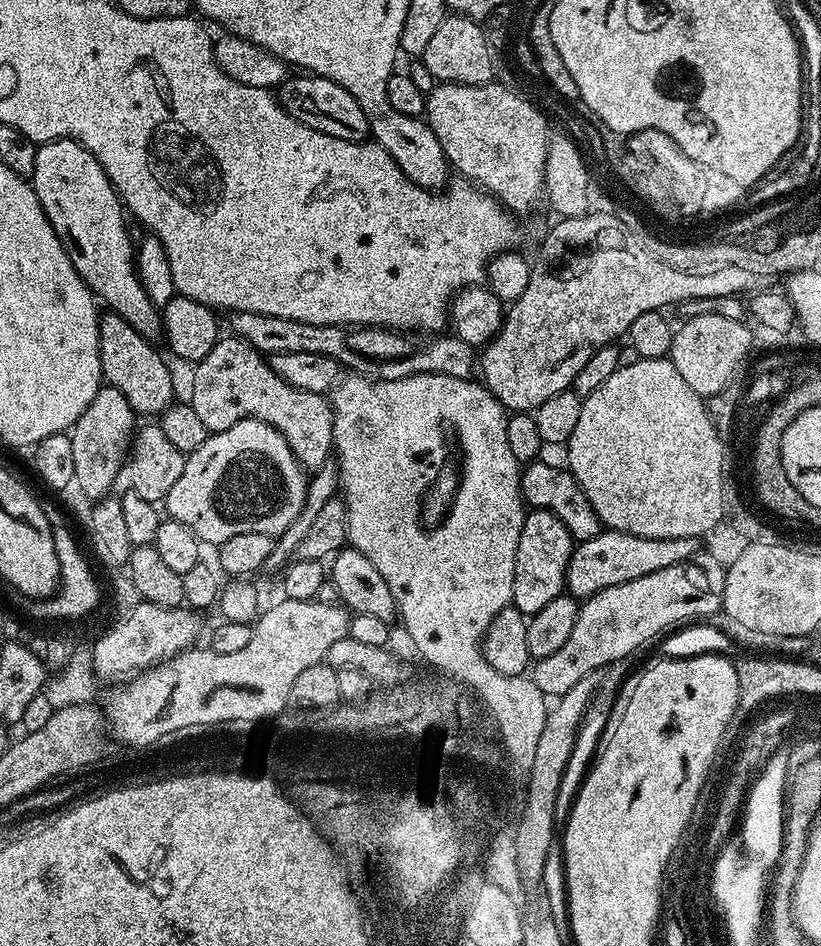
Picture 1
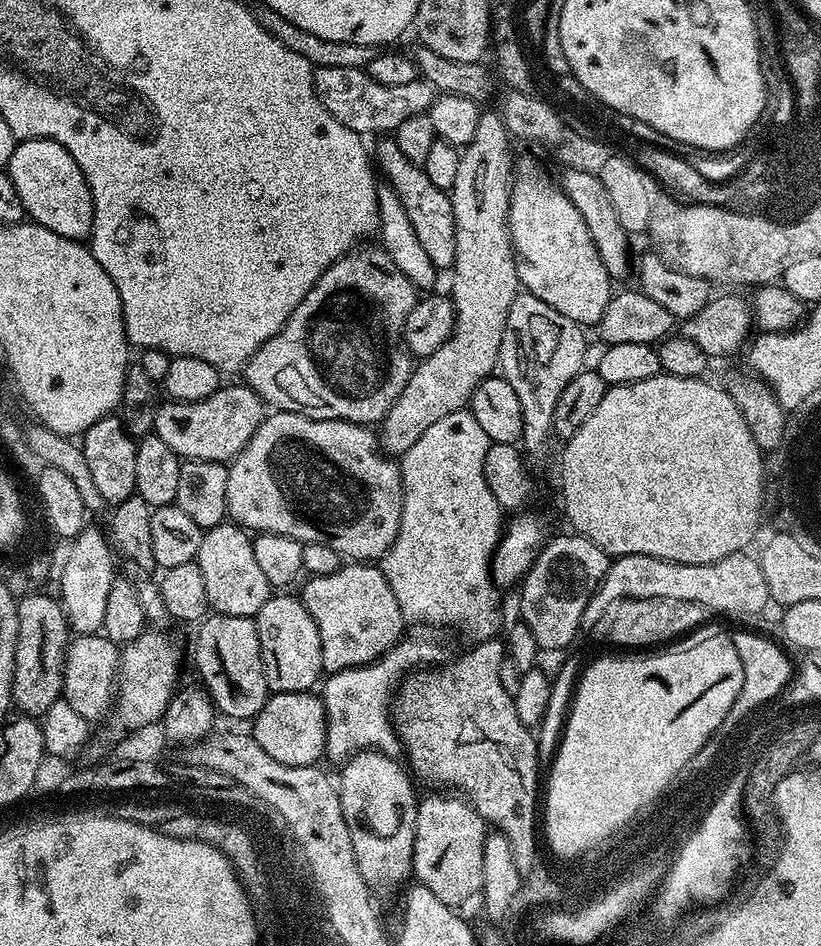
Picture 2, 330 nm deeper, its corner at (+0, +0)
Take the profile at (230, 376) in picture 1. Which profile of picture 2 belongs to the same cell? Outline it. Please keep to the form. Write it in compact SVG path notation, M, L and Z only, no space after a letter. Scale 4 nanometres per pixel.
M357 246L336 260L298 302L282 330L257 350L242 369L243 383L260 395L269 409L293 412L312 420L345 420L351 424L379 425L394 406L414 367L414 357L402 346L406 318L414 310L418 290L379 246Z

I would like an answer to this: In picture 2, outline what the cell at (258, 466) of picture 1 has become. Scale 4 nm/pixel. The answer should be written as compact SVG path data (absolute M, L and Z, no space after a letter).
M273 411L265 415L254 438L228 464L228 516L241 528L289 536L303 545L330 546L352 562L376 562L390 550L402 522L403 497L400 465L382 454L377 433L345 420L312 420L293 412Z

